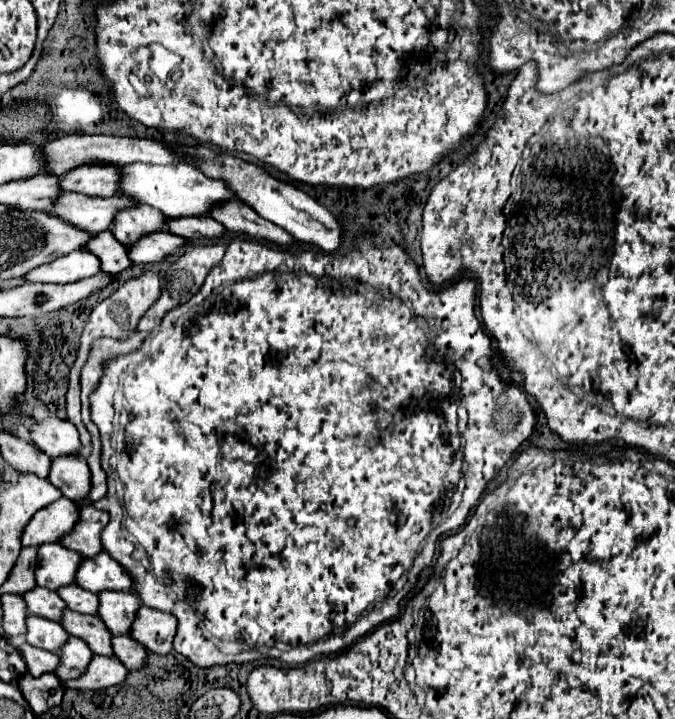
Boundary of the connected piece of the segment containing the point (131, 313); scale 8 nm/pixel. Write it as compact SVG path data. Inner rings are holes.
M143 272L143 274L139 274L137 278L127 280L127 282L121 284L109 298L101 300L101 302L93 308L93 312L91 312L91 316L89 316L89 322L85 324L85 328L83 328L83 332L81 332L77 358L75 358L75 362L73 362L71 370L69 370L69 388L67 388L67 396L65 396L65 398L67 398L67 406L65 406L65 408L67 408L67 420L71 420L71 424L75 424L75 428L79 430L79 440L81 440L81 446L83 446L85 450L91 450L91 436L89 436L89 432L85 430L85 426L83 426L83 422L81 422L81 414L79 414L79 410L81 410L81 402L79 402L79 372L81 372L85 360L87 360L89 346L91 346L91 342L97 340L99 336L111 336L111 338L117 338L117 340L127 338L127 336L135 330L137 322L139 322L141 316L147 312L147 308L159 298L159 292L161 292L161 280L159 280L159 274L155 274L155 272Z

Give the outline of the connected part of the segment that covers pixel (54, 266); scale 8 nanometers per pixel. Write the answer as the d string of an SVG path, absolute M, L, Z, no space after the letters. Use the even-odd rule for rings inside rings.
M71 252L67 256L61 256L59 260L53 260L49 264L43 264L35 270L31 270L25 280L29 282L55 282L55 284L69 284L77 282L89 276L95 276L99 272L99 260L89 252Z

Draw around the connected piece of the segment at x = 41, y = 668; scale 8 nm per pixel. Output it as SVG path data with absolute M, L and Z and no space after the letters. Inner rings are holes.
M27 642L23 644L15 644L15 650L21 652L23 656L23 662L27 664L27 672L31 676L41 676L41 674L47 674L47 672L55 672L57 664L59 664L59 656L53 654L53 652L47 652L47 650L39 650L35 646L29 646Z

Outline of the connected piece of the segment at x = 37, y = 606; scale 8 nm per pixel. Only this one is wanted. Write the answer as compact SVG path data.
M33 588L31 592L27 592L23 596L29 614L47 618L47 620L59 620L63 610L65 610L65 602L59 600L57 592L49 592L47 588Z

